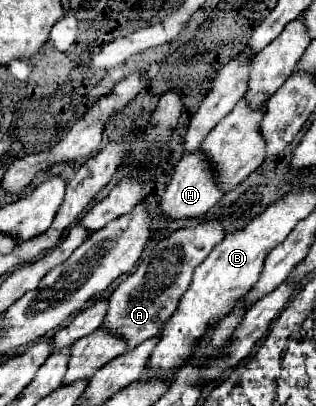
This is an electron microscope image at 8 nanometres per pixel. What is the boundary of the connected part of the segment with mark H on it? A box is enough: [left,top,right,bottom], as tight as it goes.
[158,150,222,220]

